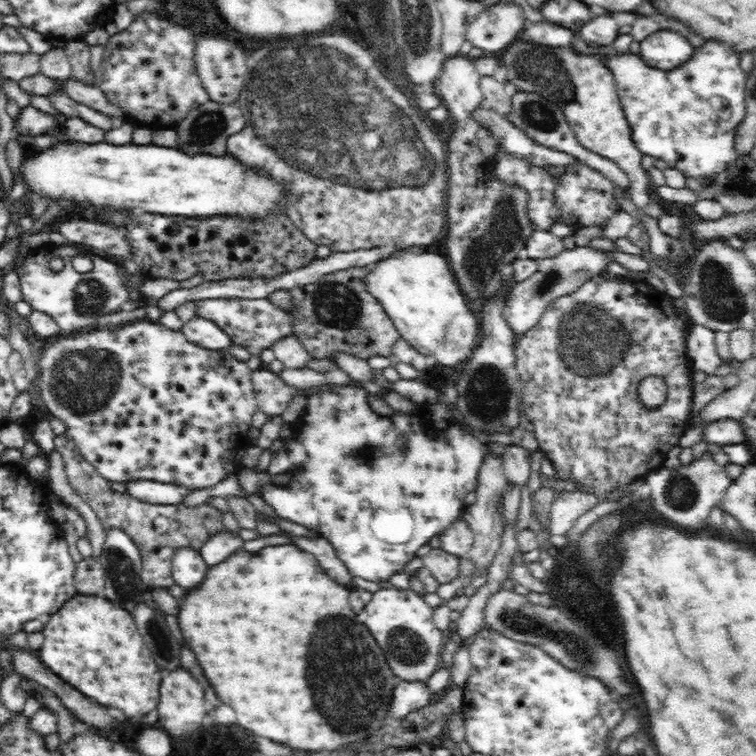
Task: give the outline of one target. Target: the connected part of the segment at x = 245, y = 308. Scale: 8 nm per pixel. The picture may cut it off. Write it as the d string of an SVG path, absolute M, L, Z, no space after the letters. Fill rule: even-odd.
M208 298L196 302L196 314L200 318L211 320L217 324L235 345L244 346L247 352L257 356L262 350L281 338L293 334L293 315L290 311L279 309L267 298L248 300L247 298Z

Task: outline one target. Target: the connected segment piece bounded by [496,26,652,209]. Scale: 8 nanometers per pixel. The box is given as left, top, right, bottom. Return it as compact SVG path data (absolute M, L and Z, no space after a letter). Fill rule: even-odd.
M526 26L522 27L511 44L496 53L502 80L506 80L506 84L514 84L522 92L535 92L558 104L558 108L566 112L566 120L572 126L577 142L584 149L612 160L630 179L631 202L638 209L649 204L651 197L647 191L651 178L642 168L643 155L630 134L630 125L624 116L606 55L598 52L596 46L578 48L578 44L570 43L550 48L549 44L526 40L525 30Z

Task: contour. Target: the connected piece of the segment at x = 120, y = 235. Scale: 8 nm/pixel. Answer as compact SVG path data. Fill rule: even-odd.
M80 218L80 244L88 246L96 254L106 254L106 258L123 261L132 257L131 244L126 240L124 228L112 228L98 222L88 222Z

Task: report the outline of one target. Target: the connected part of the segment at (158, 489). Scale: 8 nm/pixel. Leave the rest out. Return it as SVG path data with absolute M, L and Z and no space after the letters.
M149 480L130 481L125 485L126 493L150 504L179 504L189 492L192 492L179 484L164 484Z

